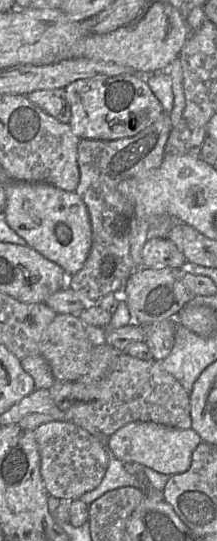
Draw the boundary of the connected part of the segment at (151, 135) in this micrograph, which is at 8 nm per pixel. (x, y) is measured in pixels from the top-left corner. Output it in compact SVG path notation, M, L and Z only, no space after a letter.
M163 112L152 124L132 137L114 140L80 139L77 148L79 182L75 193L85 203L92 229L91 248L83 267L68 277L66 288L86 297L86 304L96 304L100 299L113 292L122 292L128 277L134 271L130 256L130 239L134 231L136 216L133 202L123 196L117 189L118 184L139 173L146 173L158 168L165 153L165 145L172 130L168 113Z

